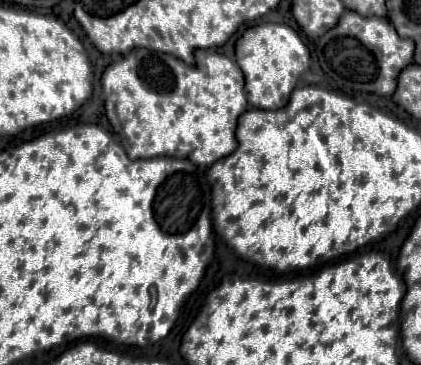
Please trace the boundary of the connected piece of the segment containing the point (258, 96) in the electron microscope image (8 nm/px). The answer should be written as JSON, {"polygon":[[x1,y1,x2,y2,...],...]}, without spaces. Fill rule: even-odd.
{"polygon":[[260,23,248,27,236,41,236,63,240,65,246,79,246,97,252,107,258,109,280,109,290,99,300,75,310,65,310,53,298,33,282,23]]}

